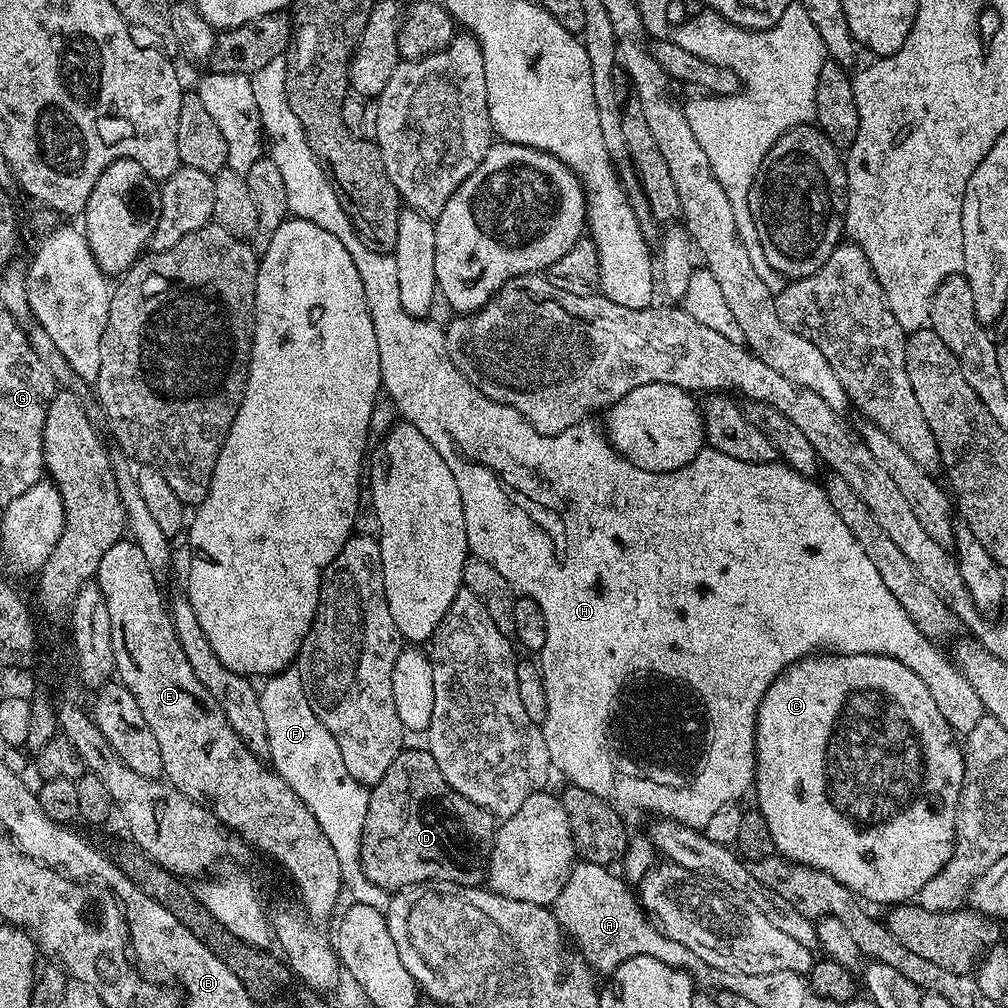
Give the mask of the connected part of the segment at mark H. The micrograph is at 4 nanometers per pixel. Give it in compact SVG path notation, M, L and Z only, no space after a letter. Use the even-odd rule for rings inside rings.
M284 56L273 58L272 61L266 62L266 66L262 66L262 70L253 72L251 75L252 85L254 86L254 99L258 102L258 114L260 115L260 121L264 127L264 135L266 137L266 152L271 156L274 166L278 166L278 170L282 174L282 183L286 186L286 202L288 203L289 213L295 219L305 220L306 222L314 222L318 226L322 226L322 230L330 230L330 234L334 234L338 238L338 242L342 242L342 246L346 246L346 250L350 250L350 258L354 258L354 266L358 266L358 274L362 278L362 290L366 290L366 306L370 310L370 318L374 322L374 334L378 337L378 362L384 360L384 372L380 375L380 382L383 391L386 393L387 399L391 400L396 406L396 411L407 423L412 424L418 430L422 430L422 434L426 434L426 438L434 446L434 450L438 450L438 454L442 454L442 462L446 462L446 466L450 466L450 474L454 474L454 482L458 482L458 491L462 500L462 511L465 515L466 524L466 538L468 539L469 553L478 558L482 558L482 562L490 562L498 570L498 574L502 574L502 578L506 578L506 582L512 587L513 593L521 596L528 596L534 602L538 602L538 606L542 606L542 614L546 614L546 646L542 646L542 650L538 654L538 667L542 678L544 679L544 688L546 690L546 698L548 699L548 713L543 722L544 737L546 738L546 750L550 754L550 762L552 768L555 771L560 771L562 775L568 779L577 788L591 788L593 794L601 796L603 800L609 802L617 802L621 800L622 803L628 804L633 800L638 807L644 808L647 804L656 804L660 800L660 784L656 780L684 780L684 789L680 792L680 797L676 800L676 805L673 806L671 815L675 819L679 820L681 824L690 826L691 828L703 829L706 826L706 822L710 822L710 817L717 810L722 810L722 806L733 802L743 801L743 796L749 795L750 789L753 787L756 778L756 715L758 714L758 706L762 702L762 698L767 694L768 687L772 685L779 676L781 676L785 670L792 664L797 664L799 660L804 659L805 656L811 656L820 648L823 644L829 644L831 651L836 654L847 654L850 656L889 656L894 658L898 662L902 662L902 666L906 666L910 670L914 670L914 674L918 674L918 678L922 678L922 682L926 685L926 690L930 690L930 695L934 697L934 702L938 705L938 710L942 710L942 718L946 718L946 722L950 725L953 732L957 734L966 734L970 730L974 730L976 725L982 717L986 714L984 711L984 703L982 698L978 698L978 690L974 690L974 686L970 686L970 682L966 682L966 678L960 673L959 667L951 659L949 661L942 653L939 652L937 645L933 641L927 640L922 634L922 630L918 630L918 626L914 626L914 622L910 622L910 614L906 614L906 610L902 610L902 606L898 602L898 598L894 598L894 594L890 594L890 590L886 590L886 585L882 583L882 577L878 575L878 569L874 566L874 562L870 562L870 557L867 556L866 550L862 550L862 546L858 546L858 538L854 538L854 534L850 534L849 528L843 524L842 518L838 518L838 514L834 511L834 506L830 506L828 501L828 495L824 493L823 487L817 481L812 478L805 478L800 473L788 467L783 462L773 462L771 464L755 464L754 462L738 462L738 458L730 458L730 454L722 454L718 450L714 450L710 447L705 447L699 454L691 460L686 466L682 466L678 470L673 472L651 472L650 470L642 470L638 466L634 466L629 460L620 452L617 452L613 448L612 443L608 441L607 435L593 422L591 419L579 420L574 426L570 426L570 430L562 430L562 434L557 436L543 436L538 434L538 430L534 430L534 426L530 426L530 422L524 415L518 410L514 410L510 406L506 406L502 402L497 400L491 400L486 394L482 394L482 390L478 390L478 386L474 386L464 376L461 376L460 372L454 366L454 362L450 358L450 354L446 350L446 338L444 337L444 328L441 325L436 325L432 318L417 318L411 316L403 309L402 302L399 301L399 288L398 288L398 267L395 262L395 258L392 254L386 252L375 252L370 250L370 246L366 246L366 242L360 239L360 235L356 232L356 229L352 227L350 218L346 214L346 210L340 205L340 199L336 193L336 188L333 186L332 181L327 172L324 170L324 165L321 164L320 159L314 154L314 150L310 150L310 142L306 142L306 134L302 130L302 122L298 122L298 117L294 115L294 110L290 110L290 98L286 98L286 70L288 69L288 62Z

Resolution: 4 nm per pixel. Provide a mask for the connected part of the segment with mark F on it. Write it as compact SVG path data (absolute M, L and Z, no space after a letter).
M289 666L283 672L267 677L263 684L259 694L262 718L266 721L267 757L286 786L306 802L318 826L322 826L322 834L326 834L342 870L343 899L348 904L387 909L389 893L370 882L366 870L360 865L362 826L366 826L369 789L350 778L350 770L346 770L346 762L342 762L342 750L338 750L334 734L322 726L312 701L308 699L299 668Z

